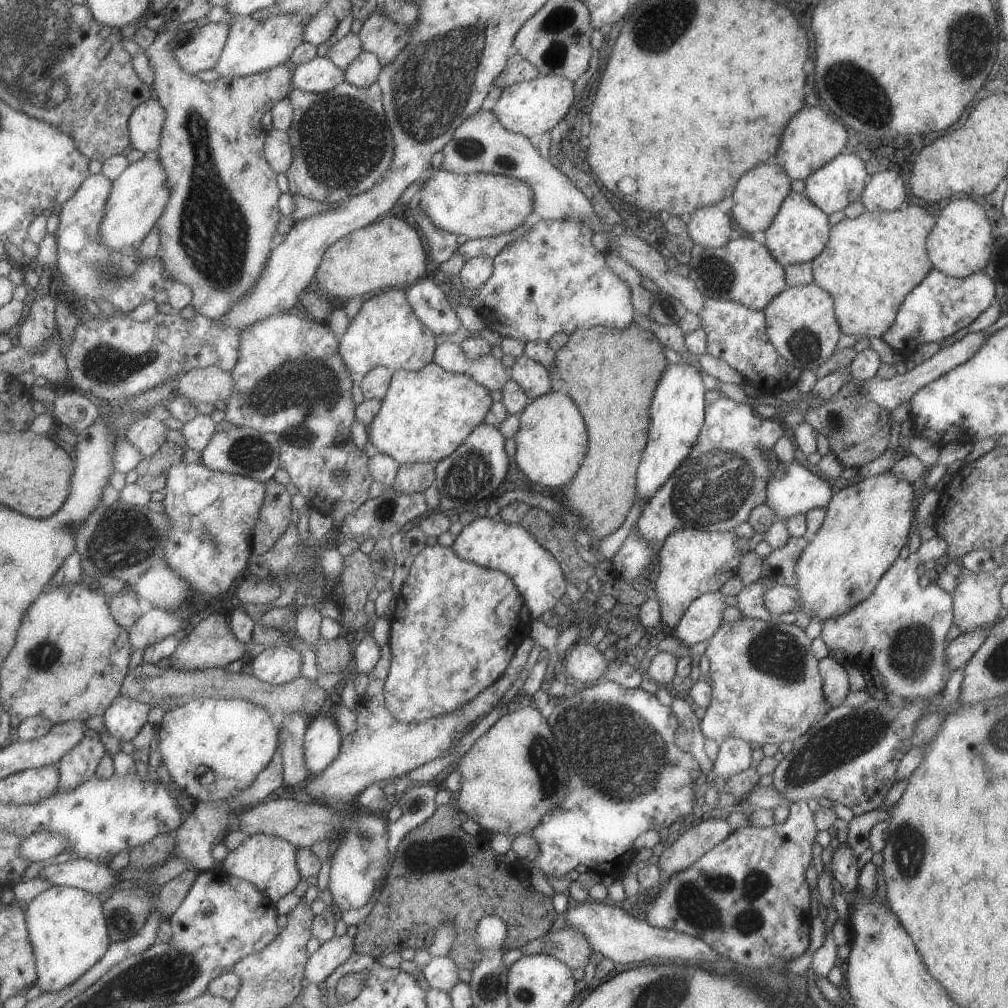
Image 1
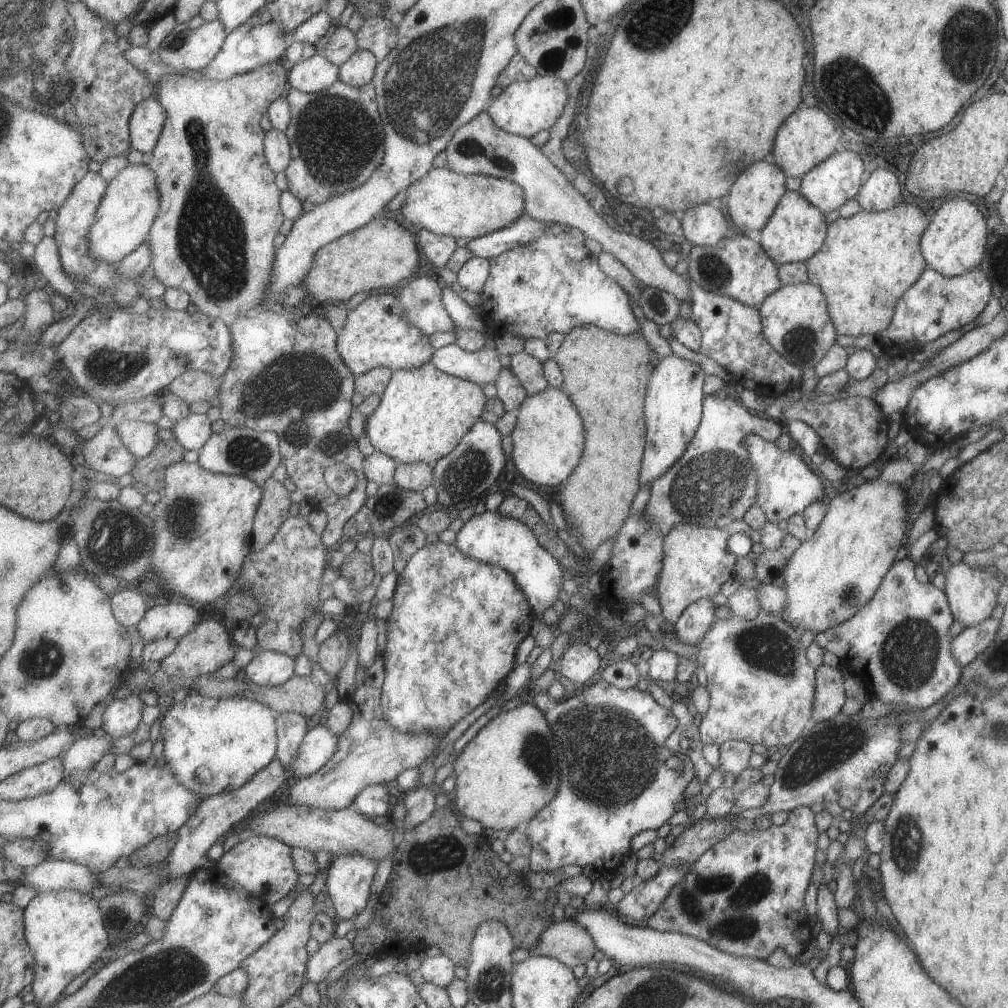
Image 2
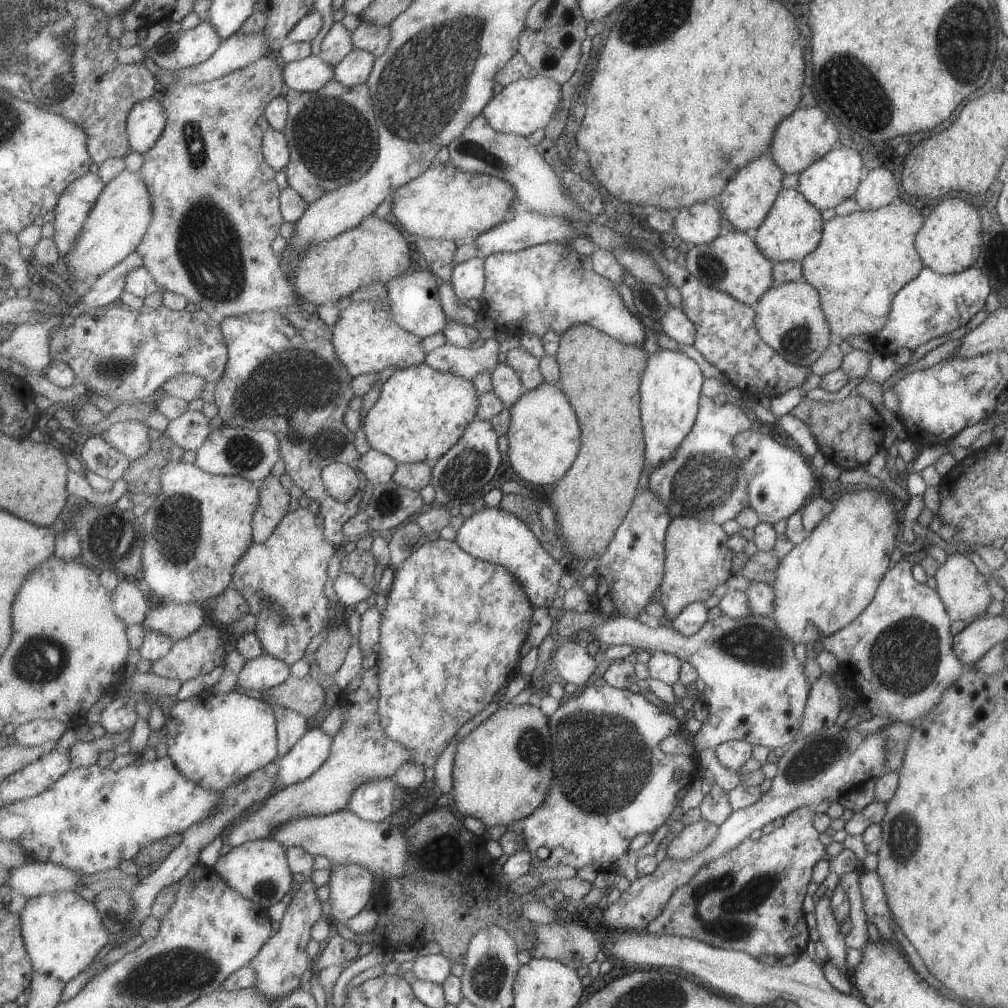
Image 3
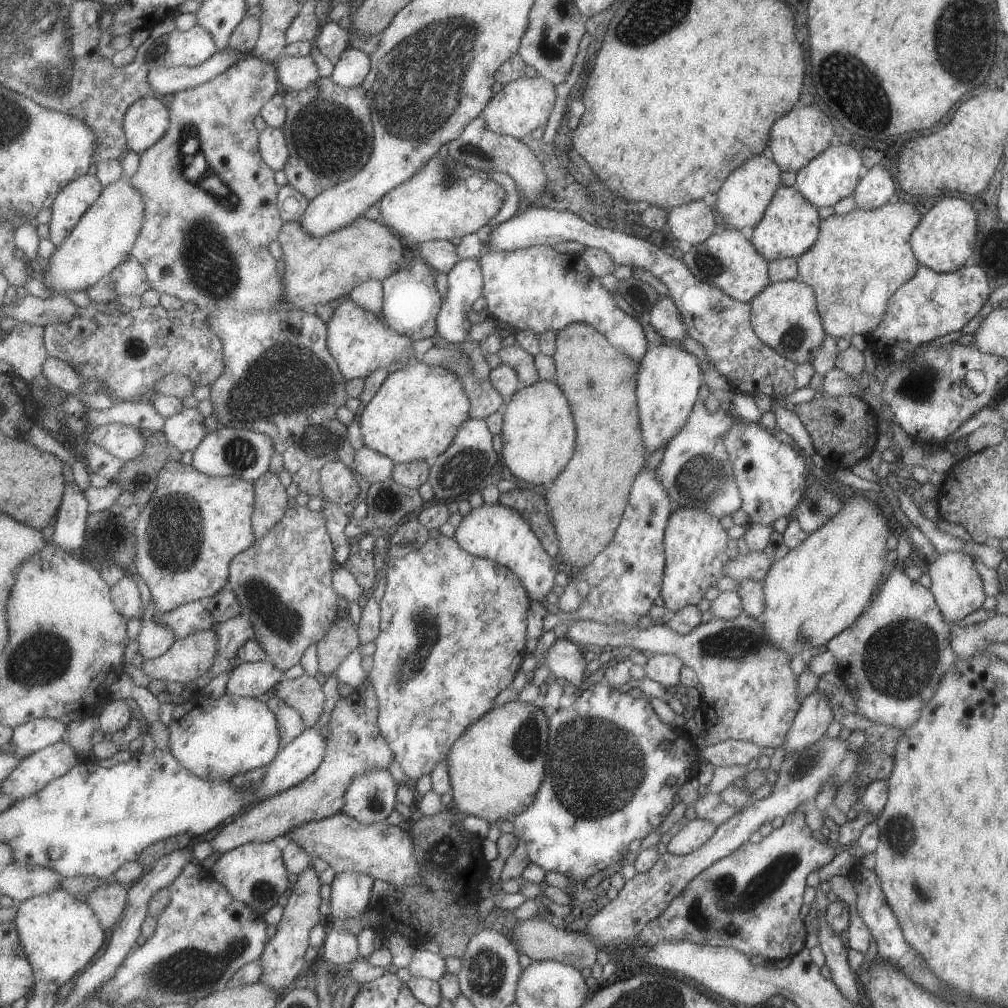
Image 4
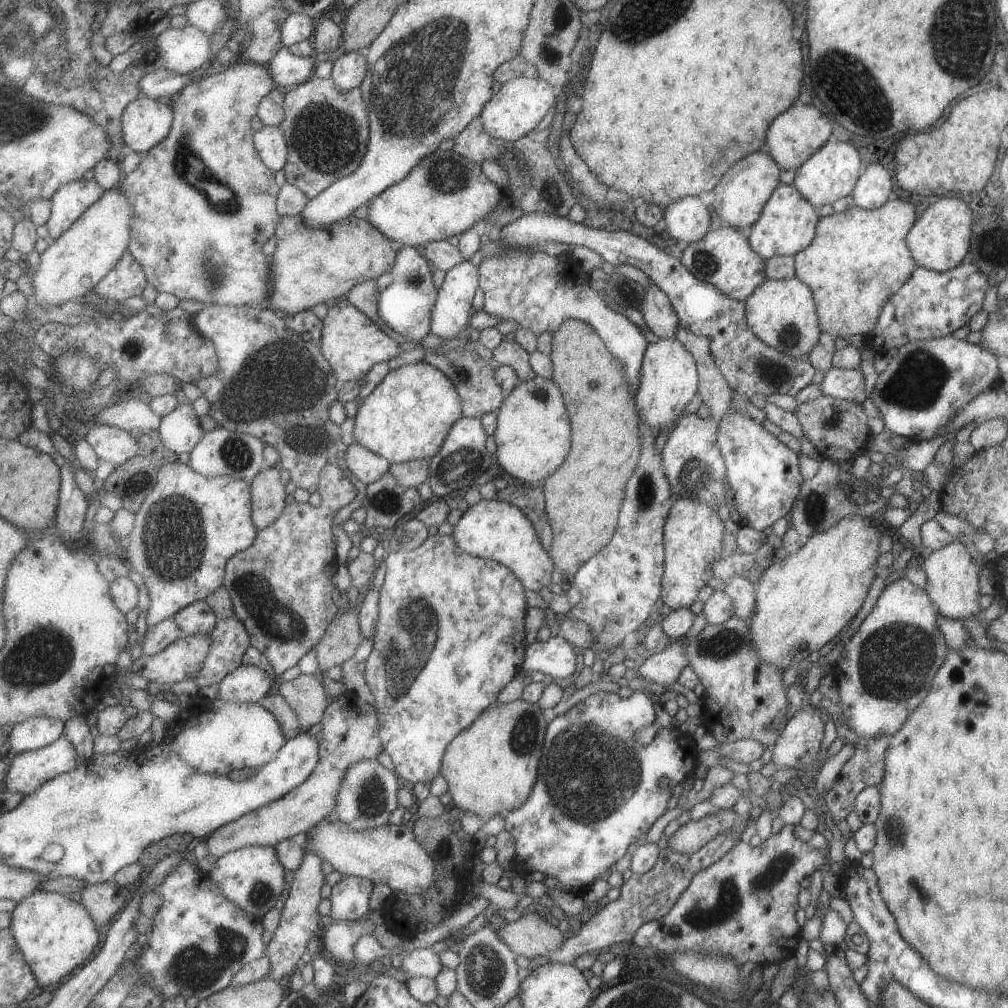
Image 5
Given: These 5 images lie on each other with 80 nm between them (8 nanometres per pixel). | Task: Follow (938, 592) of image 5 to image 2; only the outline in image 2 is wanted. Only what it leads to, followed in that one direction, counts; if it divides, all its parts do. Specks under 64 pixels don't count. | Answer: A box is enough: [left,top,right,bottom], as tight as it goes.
[942,561,1002,627]

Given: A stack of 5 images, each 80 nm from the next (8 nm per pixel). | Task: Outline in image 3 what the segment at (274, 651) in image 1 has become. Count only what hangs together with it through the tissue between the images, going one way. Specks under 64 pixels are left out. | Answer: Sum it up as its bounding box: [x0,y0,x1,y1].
[236,652,291,694]

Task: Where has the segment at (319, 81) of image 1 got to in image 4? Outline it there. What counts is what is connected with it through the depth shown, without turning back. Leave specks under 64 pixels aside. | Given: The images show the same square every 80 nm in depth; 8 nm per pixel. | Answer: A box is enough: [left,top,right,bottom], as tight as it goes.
[276,55,322,91]

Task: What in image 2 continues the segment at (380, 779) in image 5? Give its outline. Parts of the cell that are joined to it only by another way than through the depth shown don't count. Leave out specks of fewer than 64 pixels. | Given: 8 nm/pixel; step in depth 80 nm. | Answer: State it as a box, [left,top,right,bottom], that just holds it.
[353,784,391,819]

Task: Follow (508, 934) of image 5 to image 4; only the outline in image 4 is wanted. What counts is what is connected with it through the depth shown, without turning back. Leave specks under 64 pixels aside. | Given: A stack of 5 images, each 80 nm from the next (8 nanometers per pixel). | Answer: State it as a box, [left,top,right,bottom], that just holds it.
[513,916,599,968]

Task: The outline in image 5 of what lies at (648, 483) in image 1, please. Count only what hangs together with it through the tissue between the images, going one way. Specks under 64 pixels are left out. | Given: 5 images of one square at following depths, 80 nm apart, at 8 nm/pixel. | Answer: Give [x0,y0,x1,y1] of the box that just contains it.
[633,337,697,435]

